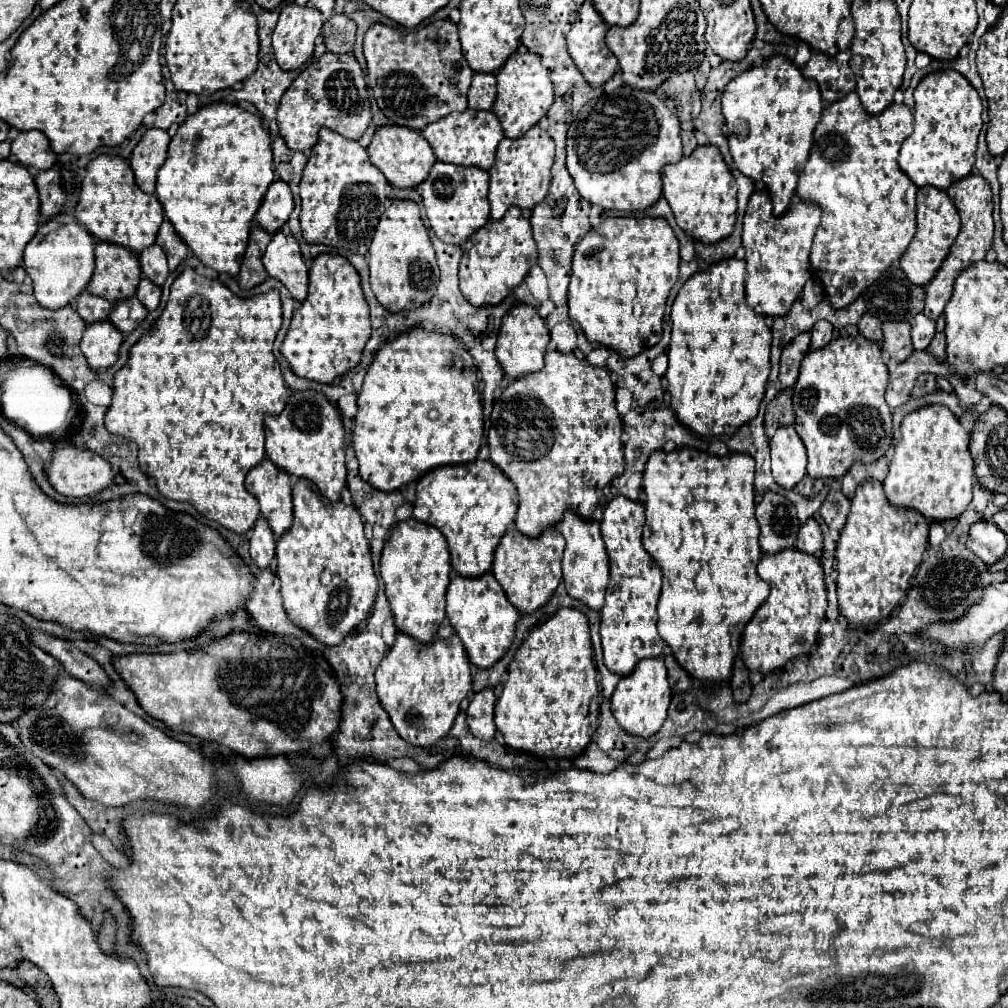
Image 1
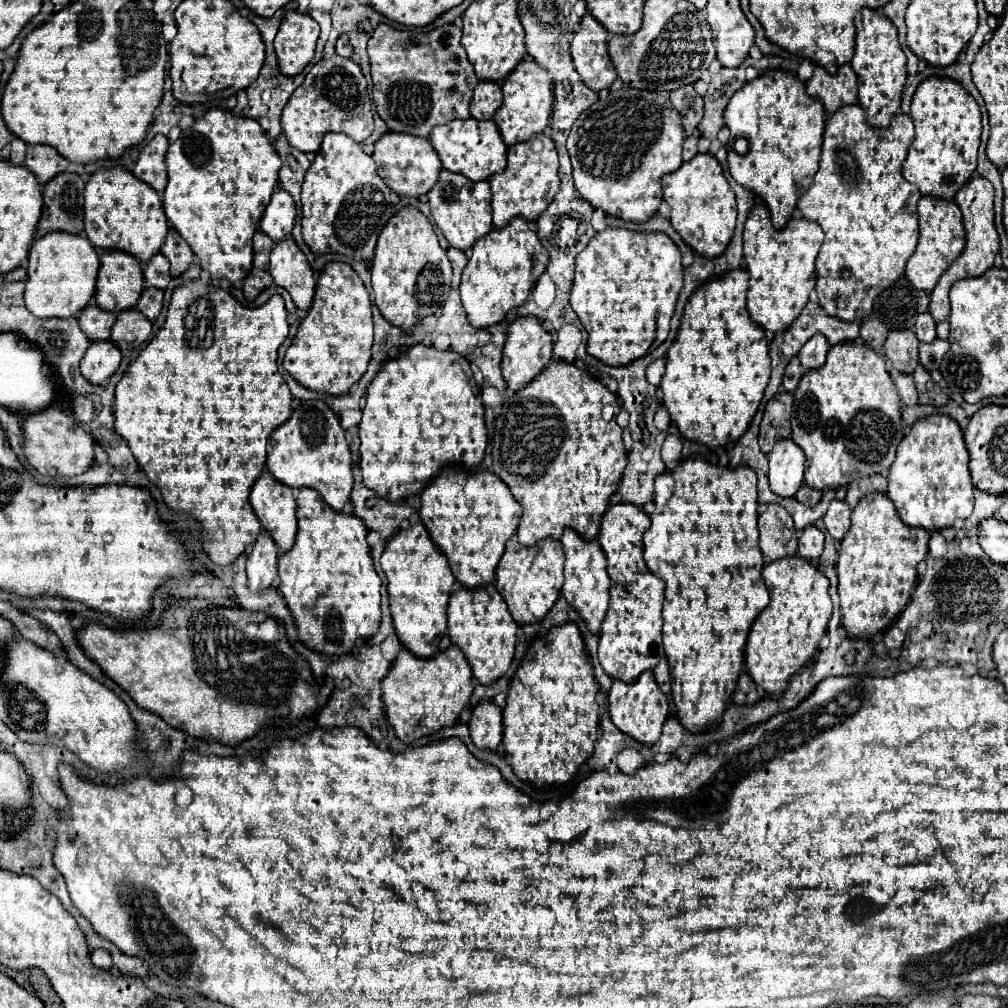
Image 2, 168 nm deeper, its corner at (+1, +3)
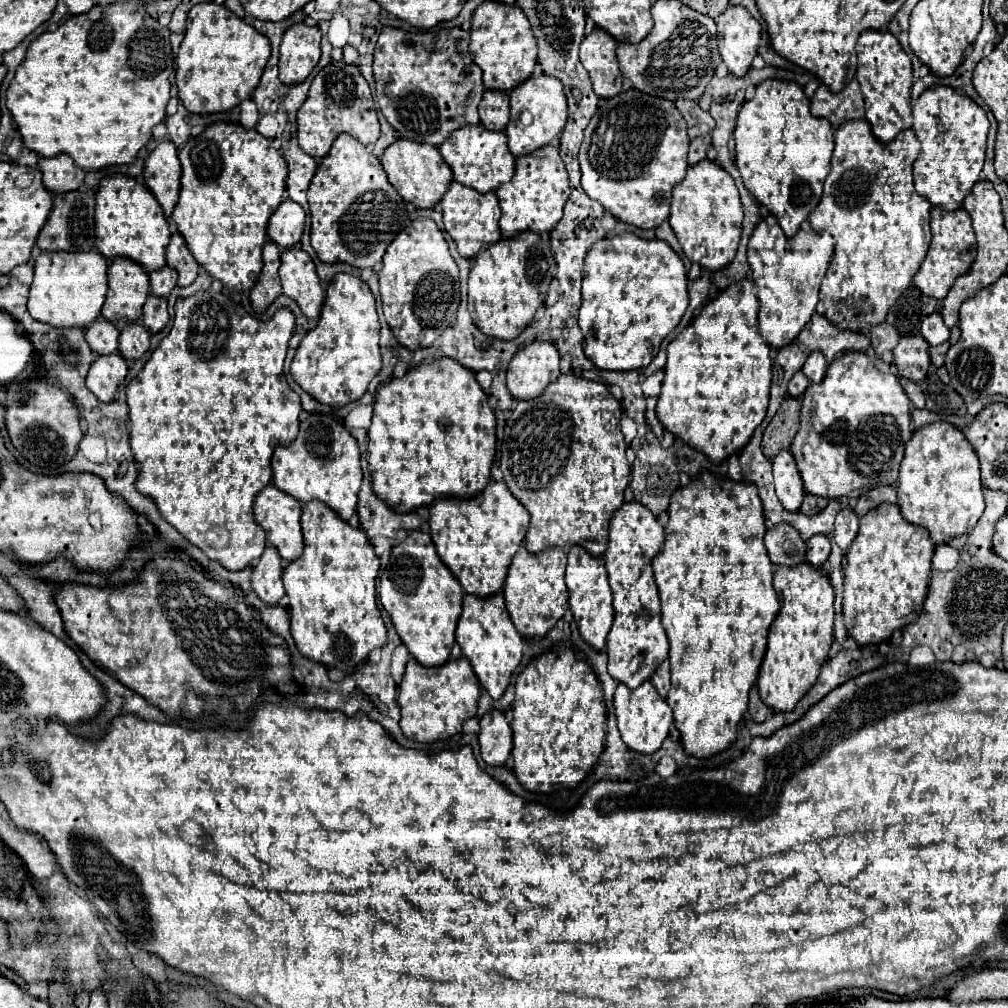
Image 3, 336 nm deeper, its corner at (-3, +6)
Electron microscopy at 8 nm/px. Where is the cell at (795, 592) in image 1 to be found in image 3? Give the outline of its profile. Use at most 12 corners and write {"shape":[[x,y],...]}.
{"shape":[[812,564],[776,568],[780,612],[758,672],[790,712],[828,658],[834,588]]}

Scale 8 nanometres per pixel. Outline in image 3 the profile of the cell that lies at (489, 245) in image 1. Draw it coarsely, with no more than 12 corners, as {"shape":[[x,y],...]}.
{"shape":[[526,230],[478,252],[476,328],[516,338],[556,276],[546,236]]}

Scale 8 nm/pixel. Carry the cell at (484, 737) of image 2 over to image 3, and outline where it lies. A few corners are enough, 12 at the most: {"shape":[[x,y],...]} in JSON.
{"shape":[[500,710],[480,718],[480,752],[486,764],[506,764],[510,722]]}

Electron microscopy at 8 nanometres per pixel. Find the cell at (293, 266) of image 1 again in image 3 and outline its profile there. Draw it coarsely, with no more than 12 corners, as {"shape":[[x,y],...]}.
{"shape":[[302,248],[280,254],[282,290],[316,320],[324,290]]}

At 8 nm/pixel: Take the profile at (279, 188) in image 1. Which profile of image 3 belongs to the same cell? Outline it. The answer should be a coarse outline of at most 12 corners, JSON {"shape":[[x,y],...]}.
{"shape":[[284,200],[268,222],[282,250],[300,242],[304,210]]}

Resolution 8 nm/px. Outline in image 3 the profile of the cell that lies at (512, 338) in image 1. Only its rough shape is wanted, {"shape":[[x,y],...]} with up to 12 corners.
{"shape":[[534,340],[508,364],[518,400],[542,394],[560,376],[554,342]]}

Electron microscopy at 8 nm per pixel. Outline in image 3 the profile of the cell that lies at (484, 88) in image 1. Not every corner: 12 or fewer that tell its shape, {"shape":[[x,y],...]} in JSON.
{"shape":[[486,90],[478,106],[488,130],[504,130],[510,120],[506,92]]}

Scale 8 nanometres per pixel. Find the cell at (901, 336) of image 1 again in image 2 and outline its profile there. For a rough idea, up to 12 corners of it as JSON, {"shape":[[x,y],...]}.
{"shape":[[890,331],[884,355],[900,373],[920,365],[912,331]]}

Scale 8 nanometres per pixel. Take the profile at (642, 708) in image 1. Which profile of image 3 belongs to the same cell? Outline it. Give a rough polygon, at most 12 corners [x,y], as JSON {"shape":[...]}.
{"shape":[[650,680],[618,684],[614,712],[628,748],[656,752],[672,710]]}

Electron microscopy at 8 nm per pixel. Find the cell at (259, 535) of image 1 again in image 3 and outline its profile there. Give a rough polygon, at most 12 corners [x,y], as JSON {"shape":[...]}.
{"shape":[[270,544],[252,568],[252,588],[268,604],[284,596],[282,558]]}

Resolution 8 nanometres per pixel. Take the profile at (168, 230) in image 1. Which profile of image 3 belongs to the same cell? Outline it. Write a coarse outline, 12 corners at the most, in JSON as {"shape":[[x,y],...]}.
{"shape":[[178,232],[166,246],[168,266],[178,272],[178,286],[198,276],[200,264]]}

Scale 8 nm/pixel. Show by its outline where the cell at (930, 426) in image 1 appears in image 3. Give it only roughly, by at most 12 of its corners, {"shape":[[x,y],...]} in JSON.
{"shape":[[956,426],[914,430],[898,506],[934,544],[984,512],[980,464]]}

